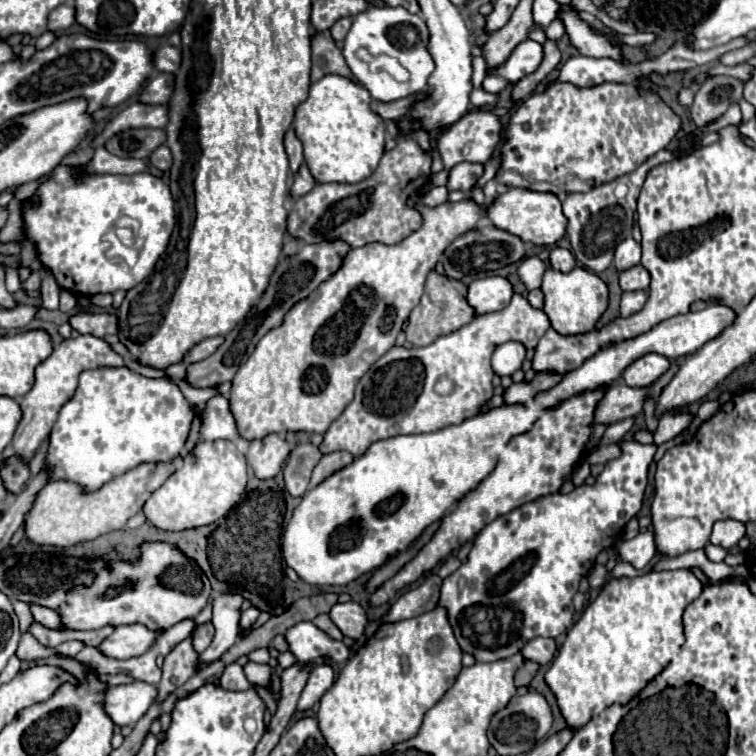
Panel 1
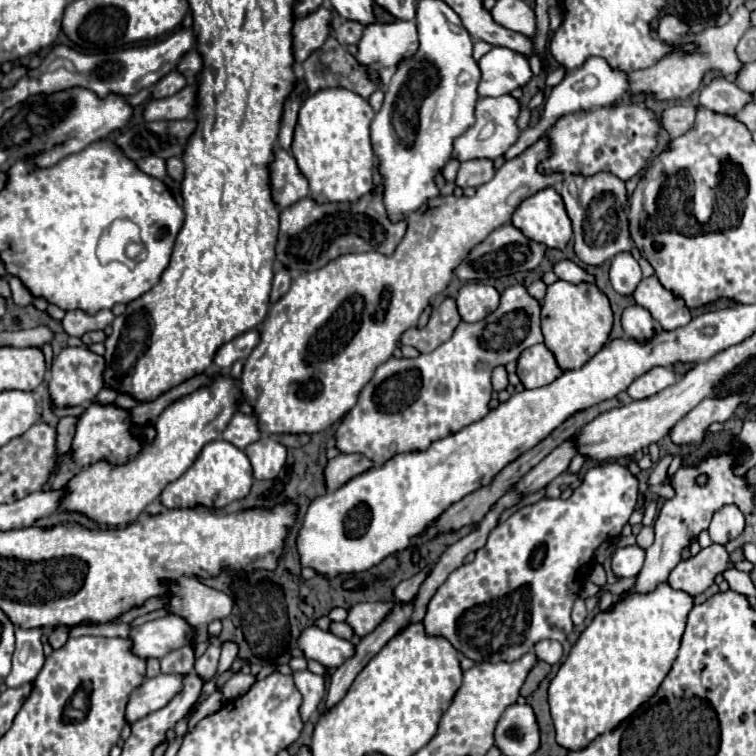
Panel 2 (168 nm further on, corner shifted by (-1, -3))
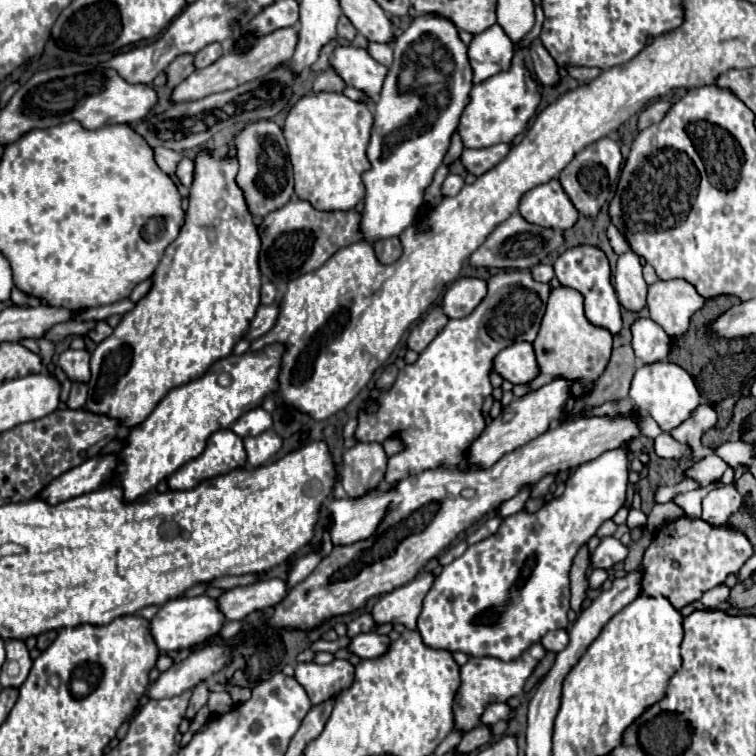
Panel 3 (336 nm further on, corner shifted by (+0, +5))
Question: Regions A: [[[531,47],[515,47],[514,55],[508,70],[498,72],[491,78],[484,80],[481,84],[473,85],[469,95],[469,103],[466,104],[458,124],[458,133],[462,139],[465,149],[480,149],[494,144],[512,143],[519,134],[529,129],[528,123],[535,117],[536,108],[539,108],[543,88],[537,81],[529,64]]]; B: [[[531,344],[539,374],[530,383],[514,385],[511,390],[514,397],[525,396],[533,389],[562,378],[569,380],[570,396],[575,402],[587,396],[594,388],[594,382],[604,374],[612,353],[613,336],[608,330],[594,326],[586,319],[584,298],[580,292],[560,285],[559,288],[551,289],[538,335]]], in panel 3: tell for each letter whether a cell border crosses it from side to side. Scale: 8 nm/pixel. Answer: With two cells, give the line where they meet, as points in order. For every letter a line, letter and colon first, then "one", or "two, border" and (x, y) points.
A: one
B: one

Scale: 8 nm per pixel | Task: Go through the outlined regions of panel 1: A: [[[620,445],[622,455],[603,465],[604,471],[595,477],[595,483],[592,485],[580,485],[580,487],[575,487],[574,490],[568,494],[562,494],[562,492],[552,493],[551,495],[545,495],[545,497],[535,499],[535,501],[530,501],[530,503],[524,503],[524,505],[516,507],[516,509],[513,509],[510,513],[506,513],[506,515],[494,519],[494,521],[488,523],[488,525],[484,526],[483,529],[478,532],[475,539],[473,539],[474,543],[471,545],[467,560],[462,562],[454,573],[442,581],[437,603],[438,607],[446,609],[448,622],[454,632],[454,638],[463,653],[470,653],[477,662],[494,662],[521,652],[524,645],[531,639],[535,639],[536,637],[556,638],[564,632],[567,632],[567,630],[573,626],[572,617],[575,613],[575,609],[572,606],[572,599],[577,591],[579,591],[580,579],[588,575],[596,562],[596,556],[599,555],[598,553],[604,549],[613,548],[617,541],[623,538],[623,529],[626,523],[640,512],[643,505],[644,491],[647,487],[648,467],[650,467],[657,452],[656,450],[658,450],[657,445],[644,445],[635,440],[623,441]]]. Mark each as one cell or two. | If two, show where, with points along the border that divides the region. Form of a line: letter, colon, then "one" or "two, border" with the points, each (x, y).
A: one

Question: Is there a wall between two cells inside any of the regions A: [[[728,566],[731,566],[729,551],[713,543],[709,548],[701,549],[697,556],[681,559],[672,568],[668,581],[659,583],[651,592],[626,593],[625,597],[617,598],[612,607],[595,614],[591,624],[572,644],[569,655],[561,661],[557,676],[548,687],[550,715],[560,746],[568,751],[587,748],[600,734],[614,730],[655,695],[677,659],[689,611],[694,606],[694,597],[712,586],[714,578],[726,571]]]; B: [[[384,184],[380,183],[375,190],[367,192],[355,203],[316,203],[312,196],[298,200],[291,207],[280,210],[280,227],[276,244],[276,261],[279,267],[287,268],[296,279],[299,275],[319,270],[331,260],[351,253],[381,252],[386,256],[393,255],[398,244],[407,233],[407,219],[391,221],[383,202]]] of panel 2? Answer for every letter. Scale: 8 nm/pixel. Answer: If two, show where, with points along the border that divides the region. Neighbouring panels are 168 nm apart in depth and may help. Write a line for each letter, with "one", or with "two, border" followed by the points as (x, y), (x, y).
A: two, border (667, 582), (680, 590), (693, 597)
B: one

